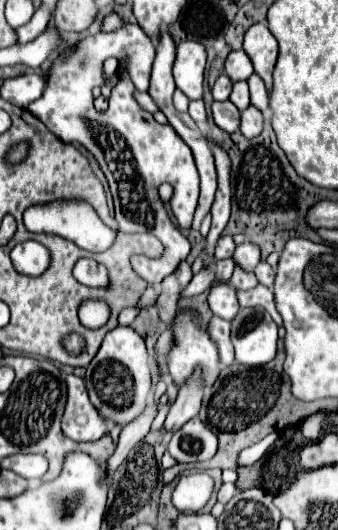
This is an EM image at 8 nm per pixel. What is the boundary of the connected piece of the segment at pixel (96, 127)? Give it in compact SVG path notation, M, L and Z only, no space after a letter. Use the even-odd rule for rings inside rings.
M134 23L114 33L96 33L92 37L86 37L84 41L67 46L67 49L71 47L76 47L73 55L66 60L56 59L52 63L52 71L48 75L44 95L34 103L30 103L28 111L34 117L38 117L60 139L80 143L92 153L92 157L98 161L102 173L108 179L116 207L116 221L122 233L150 231L162 241L166 251L160 259L132 255L134 271L142 279L146 279L148 285L158 287L162 279L170 275L178 267L178 263L184 261L190 253L190 241L172 223L158 195L158 187L162 183L178 183L182 175L196 175L196 171L192 171L194 159L192 159L192 151L188 151L188 145L176 135L176 131L170 125L156 123L152 113L144 111L134 97L136 91L134 83L138 83L138 91L148 91L150 87L154 43L144 33L144 29L138 23ZM108 57L118 57L118 59L128 57L128 69L132 79L128 73L118 73L118 83L116 87L112 87L108 111L96 111L94 97L88 91L92 91L96 85L102 83L100 69L104 59Z

